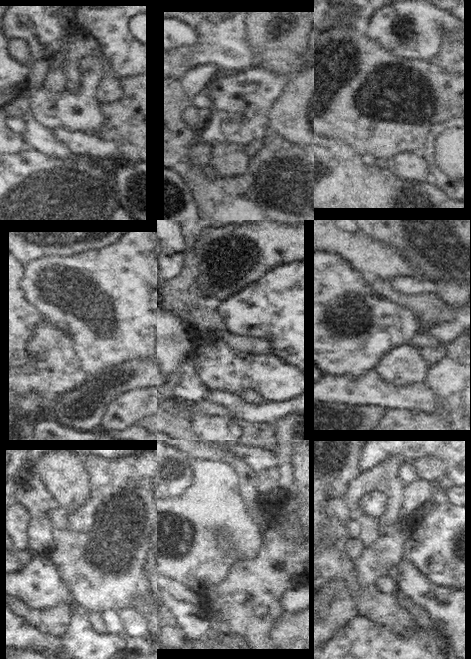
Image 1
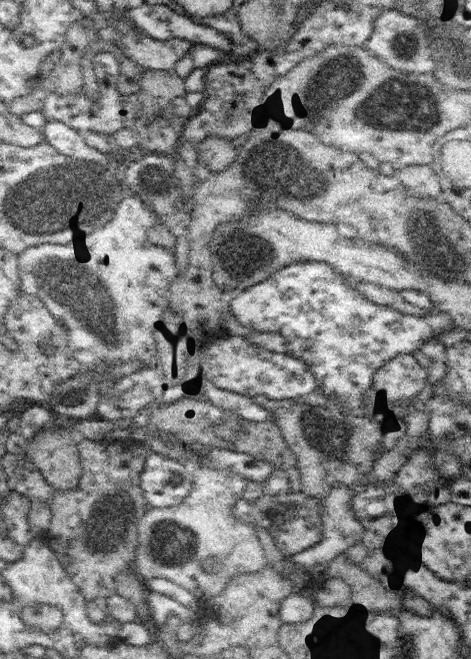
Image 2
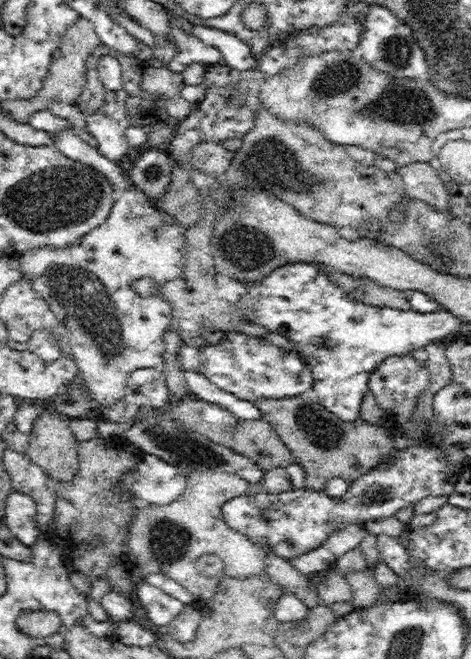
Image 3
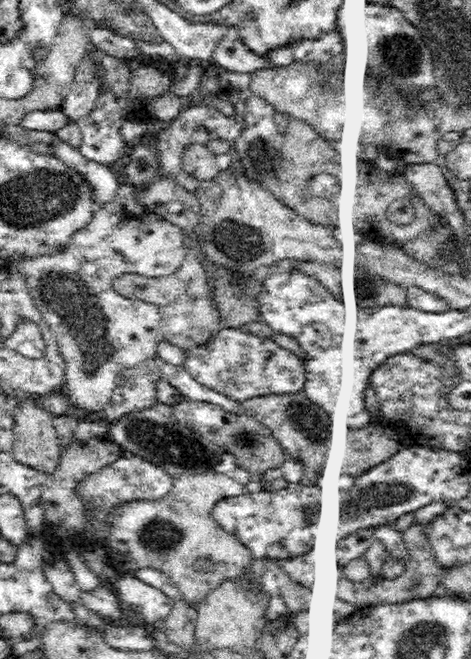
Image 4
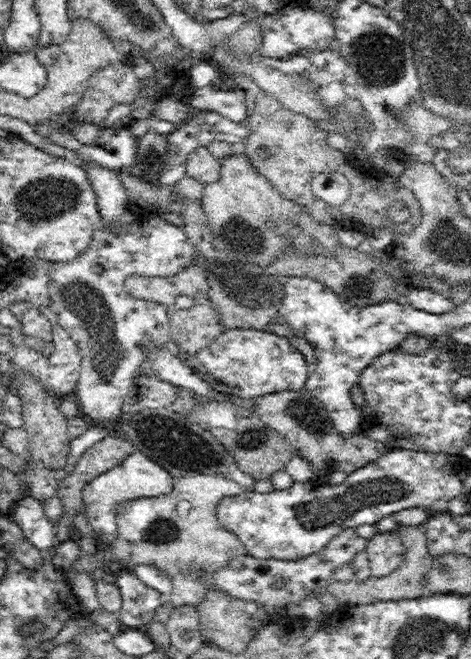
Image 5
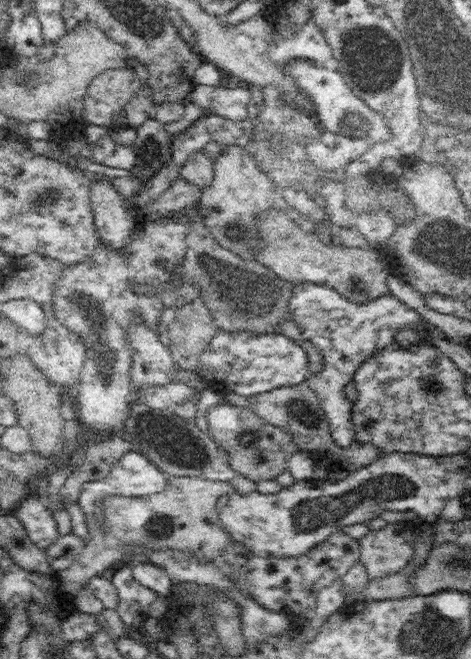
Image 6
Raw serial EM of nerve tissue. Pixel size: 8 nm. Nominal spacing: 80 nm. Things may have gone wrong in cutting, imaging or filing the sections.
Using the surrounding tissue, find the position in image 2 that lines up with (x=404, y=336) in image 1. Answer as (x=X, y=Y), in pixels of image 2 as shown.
(x=405, y=345)

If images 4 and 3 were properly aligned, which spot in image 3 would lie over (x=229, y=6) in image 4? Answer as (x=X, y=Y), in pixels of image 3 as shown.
(x=235, y=6)

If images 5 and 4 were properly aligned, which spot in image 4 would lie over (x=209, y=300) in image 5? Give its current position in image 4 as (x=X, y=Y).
(x=200, y=299)

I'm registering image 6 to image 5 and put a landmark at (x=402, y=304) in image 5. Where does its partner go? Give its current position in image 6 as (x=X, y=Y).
(x=402, y=304)

